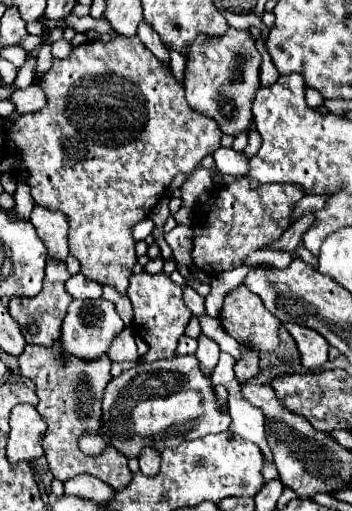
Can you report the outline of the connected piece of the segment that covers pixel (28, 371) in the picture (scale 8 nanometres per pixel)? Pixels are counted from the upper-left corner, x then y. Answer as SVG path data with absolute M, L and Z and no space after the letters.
M58 342L52 348L44 346L26 346L26 350L18 356L20 360L20 374L28 376L36 384L36 394L40 398L38 402L38 414L46 420L46 434L44 434L44 456L50 464L50 472L54 478L66 482L78 474L92 474L106 484L114 486L114 490L124 490L130 480L132 472L128 468L128 460L122 458L114 448L108 448L102 456L90 458L78 450L78 434L86 430L98 430L102 426L102 390L106 388L106 382L110 382L110 364L112 360L106 356L102 362L70 362L66 370L54 362L54 350L58 350Z

